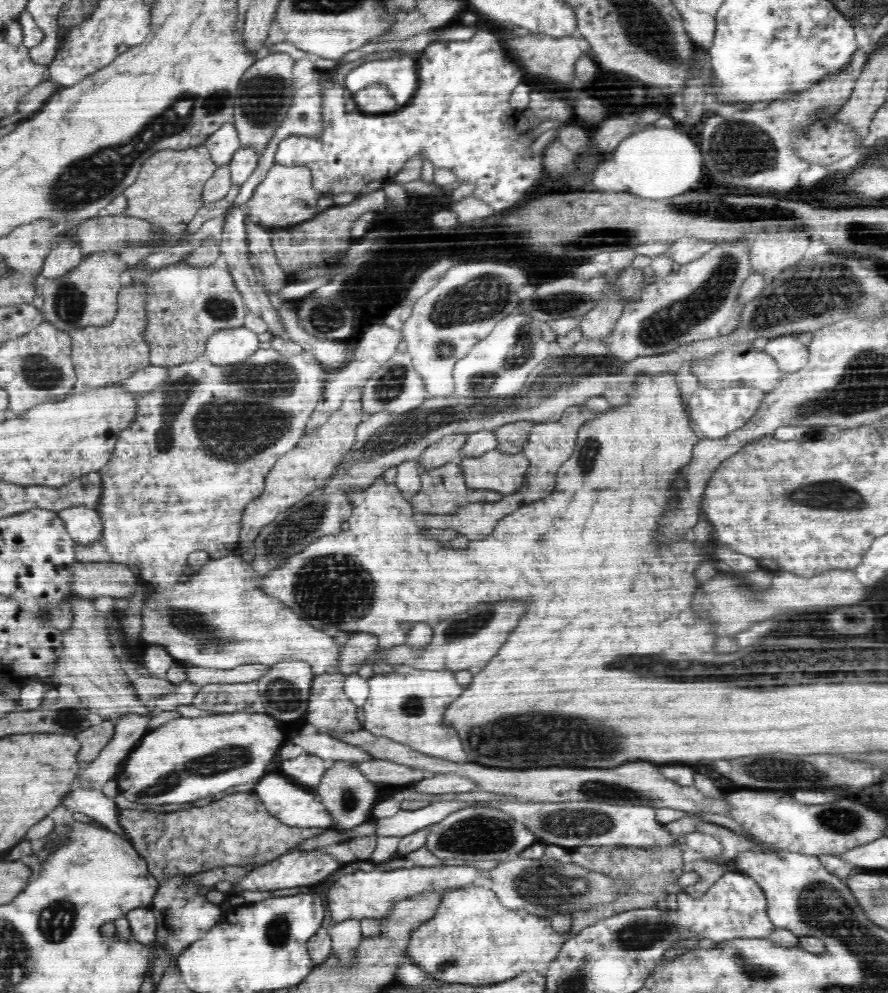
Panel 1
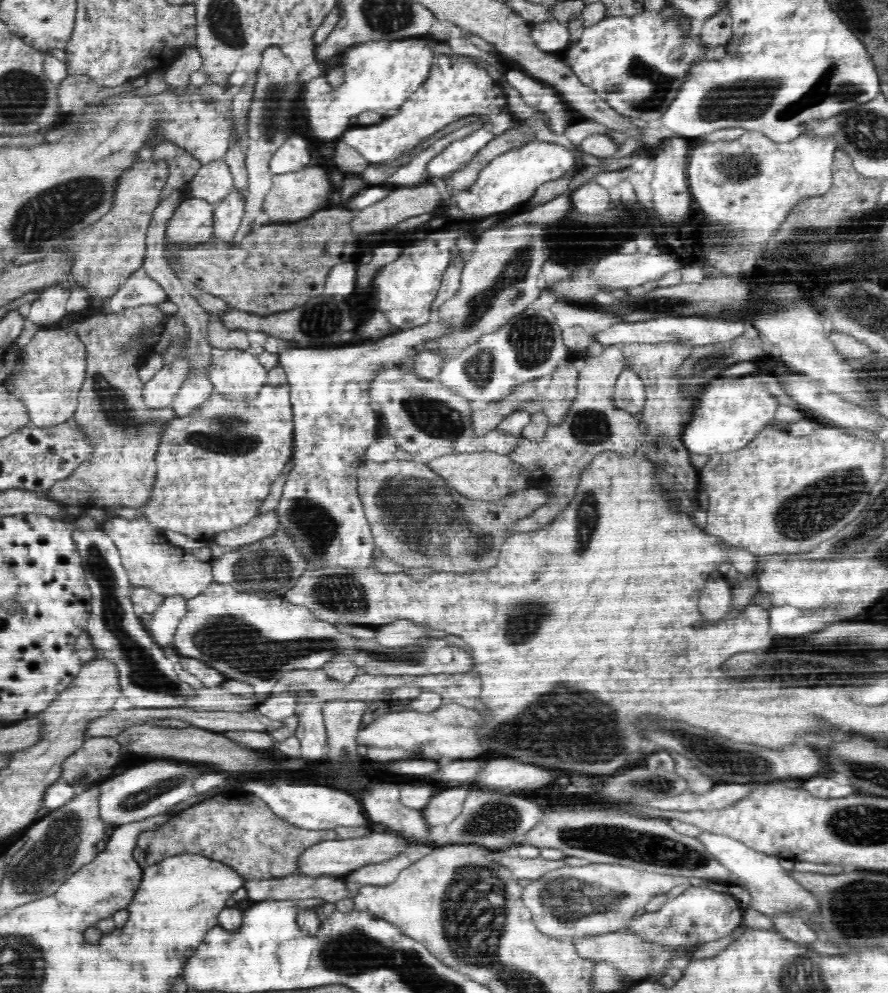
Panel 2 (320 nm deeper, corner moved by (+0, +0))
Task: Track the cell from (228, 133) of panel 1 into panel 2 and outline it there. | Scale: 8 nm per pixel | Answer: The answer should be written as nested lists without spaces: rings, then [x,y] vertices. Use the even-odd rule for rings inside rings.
[[[224,159],[208,162],[198,169],[189,184],[188,195],[200,200],[208,200],[217,206],[233,188],[233,176]]]

